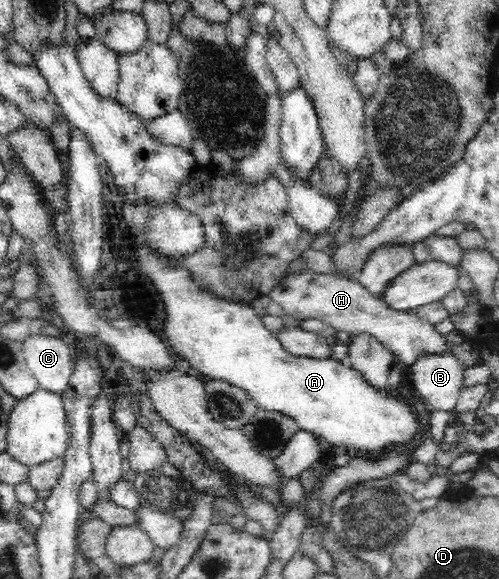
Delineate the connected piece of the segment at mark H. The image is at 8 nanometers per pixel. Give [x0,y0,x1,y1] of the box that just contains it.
[268,269,480,372]

